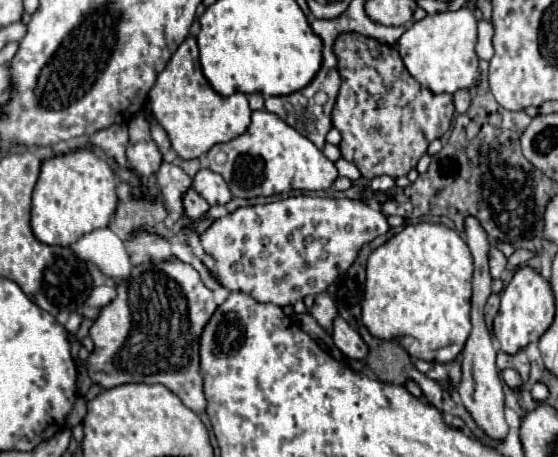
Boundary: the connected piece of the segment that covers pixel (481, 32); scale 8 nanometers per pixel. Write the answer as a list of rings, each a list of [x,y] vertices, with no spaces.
[[[488,21],[478,23],[478,43],[476,43],[478,59],[492,59],[492,25]]]

